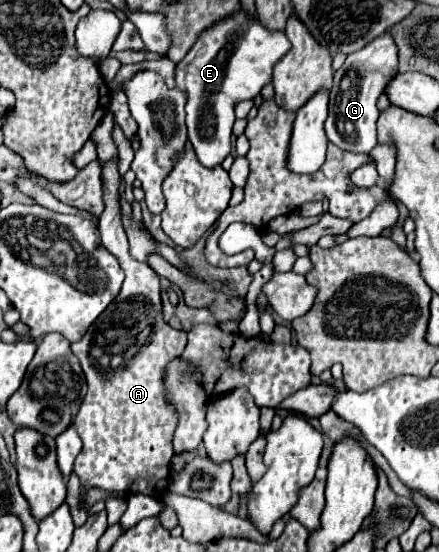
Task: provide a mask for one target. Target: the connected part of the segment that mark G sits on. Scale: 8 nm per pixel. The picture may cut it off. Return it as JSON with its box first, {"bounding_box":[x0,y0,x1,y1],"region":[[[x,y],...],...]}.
{"bounding_box":[326,32,398,154],"region":[[[384,32],[382,36],[366,44],[362,50],[346,56],[342,68],[334,72],[334,84],[330,90],[326,136],[332,144],[362,154],[368,154],[376,146],[376,120],[378,120],[376,100],[396,74],[398,74],[398,46],[390,32]]]}

